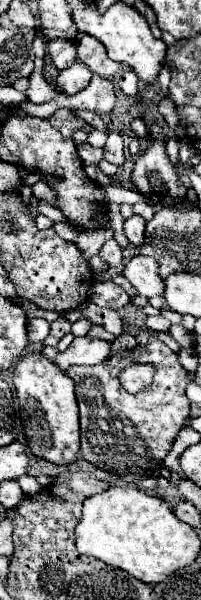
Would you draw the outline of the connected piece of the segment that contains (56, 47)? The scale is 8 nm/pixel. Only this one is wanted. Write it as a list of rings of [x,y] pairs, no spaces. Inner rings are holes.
[[[54,39],[50,41],[48,51],[58,71],[70,67],[76,61],[76,41],[74,39]]]

